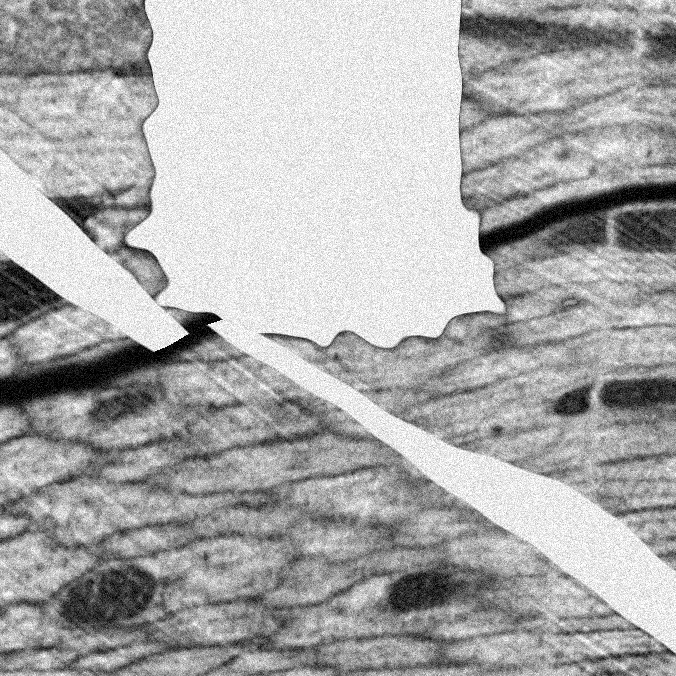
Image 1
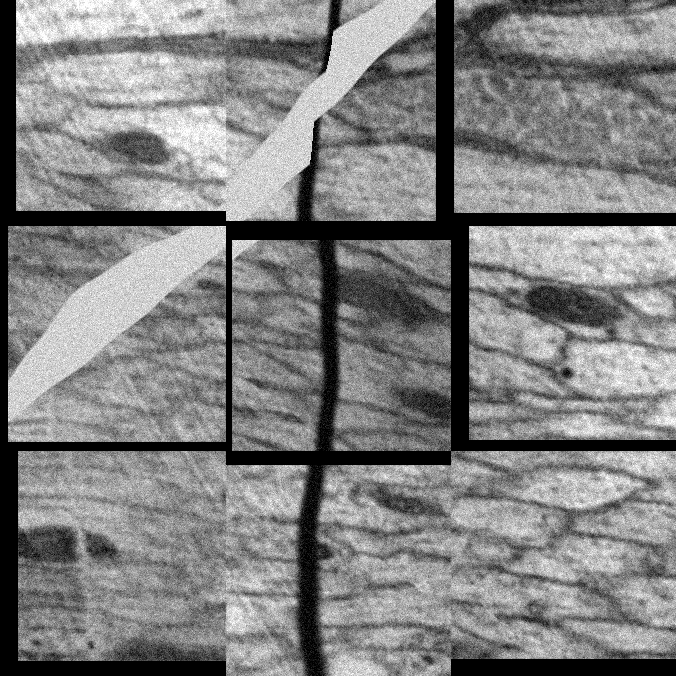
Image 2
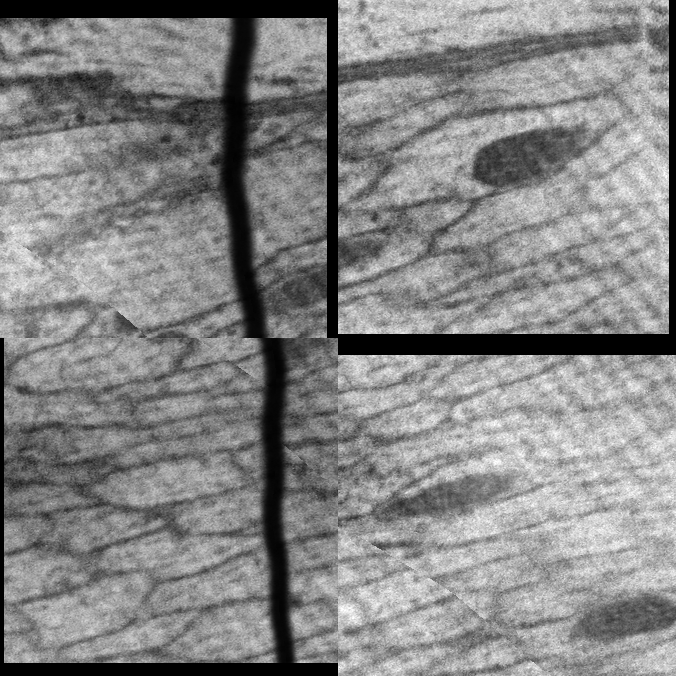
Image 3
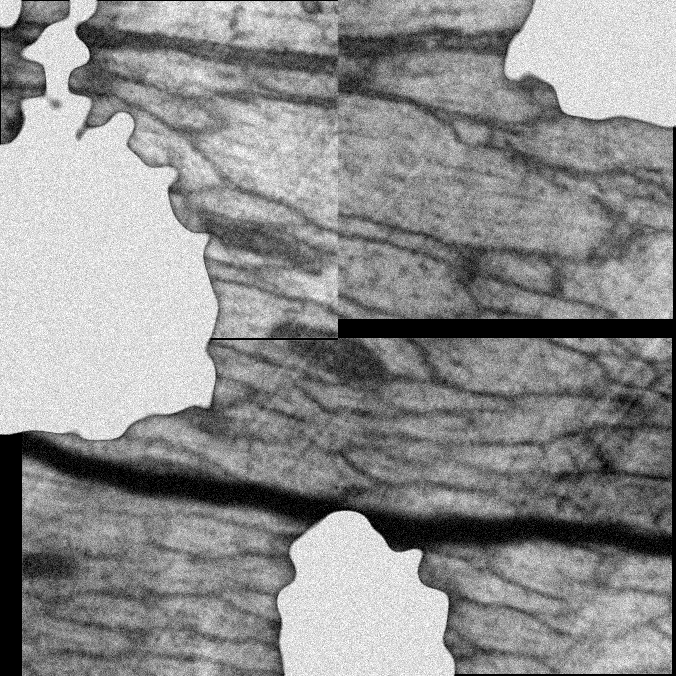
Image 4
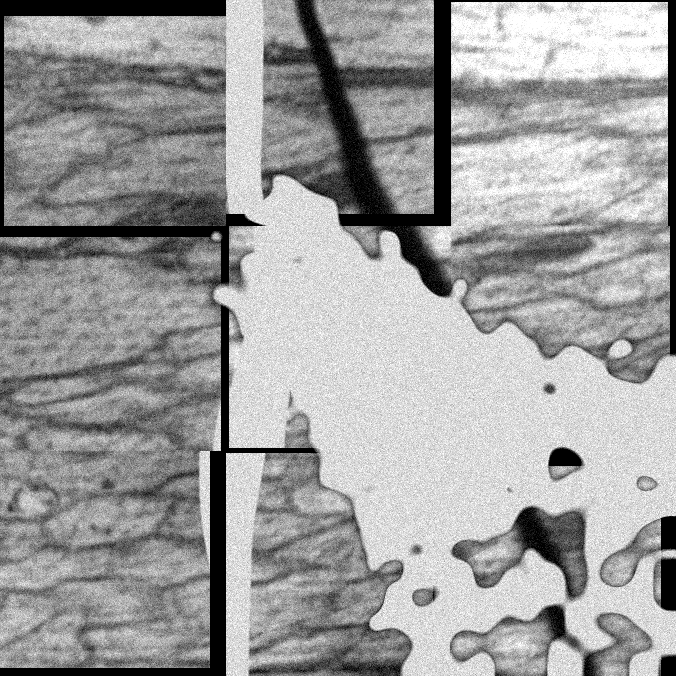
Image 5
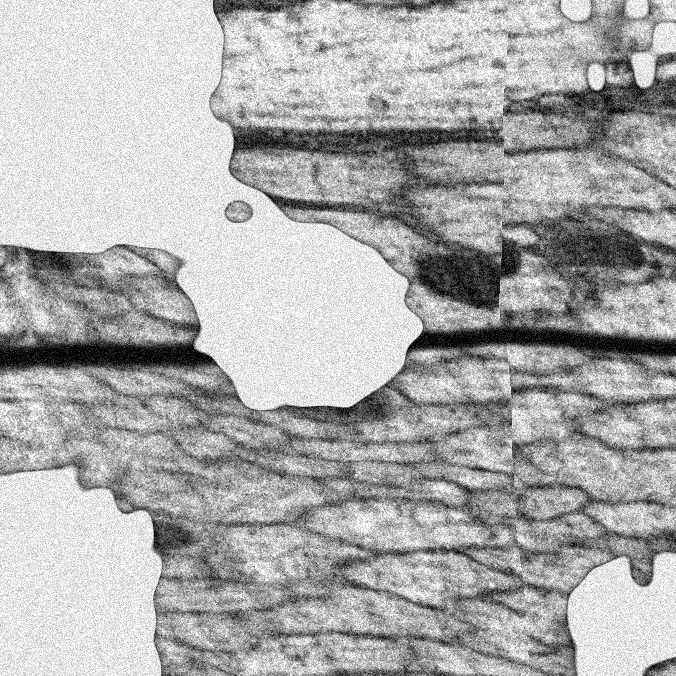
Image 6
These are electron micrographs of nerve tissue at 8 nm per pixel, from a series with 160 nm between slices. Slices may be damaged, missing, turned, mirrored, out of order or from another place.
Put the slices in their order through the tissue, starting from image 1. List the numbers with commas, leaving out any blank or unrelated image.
1, 2, 3, 4, 5, 6

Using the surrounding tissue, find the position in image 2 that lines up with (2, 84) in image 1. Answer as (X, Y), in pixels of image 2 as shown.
(639, 181)

